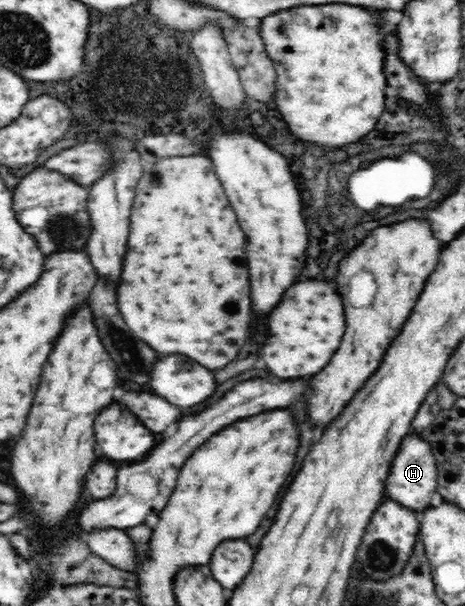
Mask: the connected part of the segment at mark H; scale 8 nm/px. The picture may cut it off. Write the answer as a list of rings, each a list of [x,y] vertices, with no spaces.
[[[412,432],[404,441],[400,443],[400,449],[396,453],[396,459],[392,461],[392,469],[386,481],[386,496],[389,499],[402,504],[405,508],[410,508],[414,512],[422,513],[424,509],[430,507],[432,495],[437,492],[438,485],[438,465],[432,457],[433,451],[429,443],[418,433]]]

